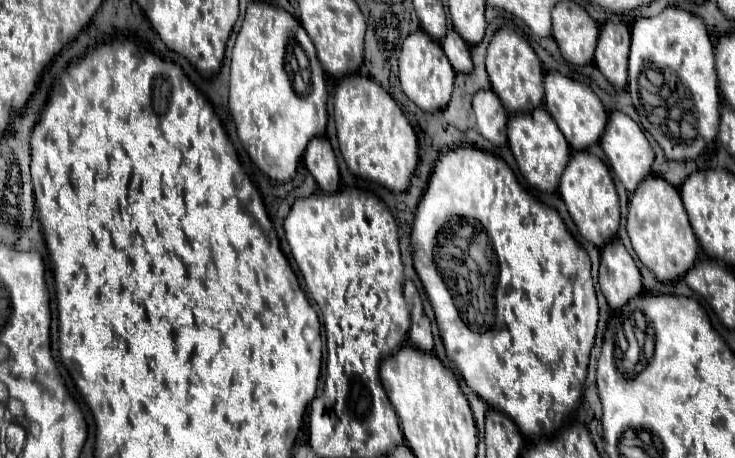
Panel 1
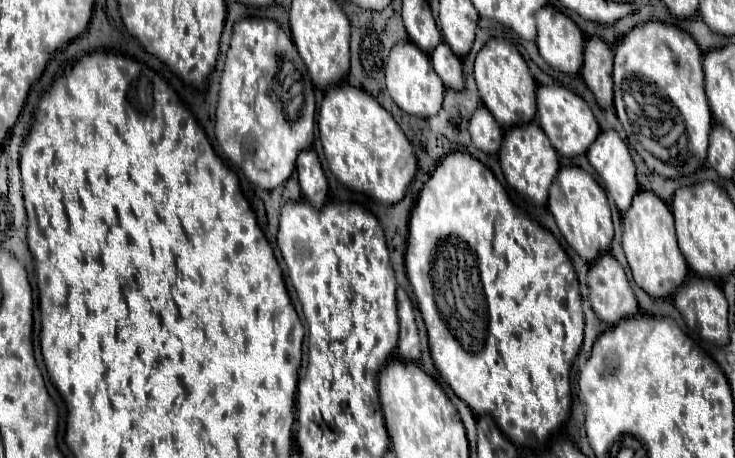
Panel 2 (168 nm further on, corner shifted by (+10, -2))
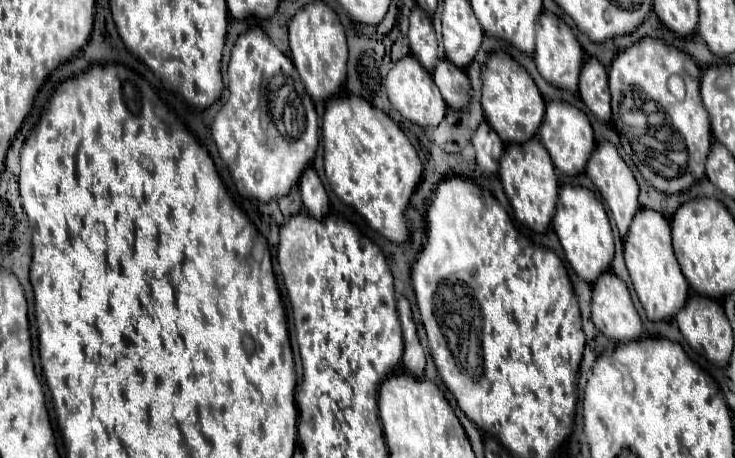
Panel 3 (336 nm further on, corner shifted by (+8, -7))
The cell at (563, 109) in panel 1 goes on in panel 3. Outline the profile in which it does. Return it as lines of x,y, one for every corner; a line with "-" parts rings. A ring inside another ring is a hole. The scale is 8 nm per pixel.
564,101
546,103
546,115
540,125
538,137
540,137
542,145
548,149
552,163
566,175
582,173
586,167
586,159
590,157
590,151
594,151
594,145
596,145
594,131
592,131
592,125
590,125
586,113

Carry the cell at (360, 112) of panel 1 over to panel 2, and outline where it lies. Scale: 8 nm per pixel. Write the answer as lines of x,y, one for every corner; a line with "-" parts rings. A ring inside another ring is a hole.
350,84
328,88
318,114
318,130
326,162
342,186
360,190
380,204
396,204
404,198
416,174
416,154
392,114
376,98

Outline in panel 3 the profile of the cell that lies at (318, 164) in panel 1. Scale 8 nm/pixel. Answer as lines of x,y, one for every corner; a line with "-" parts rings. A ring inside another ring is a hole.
314,167
304,169
304,173
300,175
300,181
298,181
298,187
300,187
300,195
302,195
302,203
304,203
306,211
310,215
314,215
316,219
326,217
328,195
326,195
324,185
322,185
318,173
314,171

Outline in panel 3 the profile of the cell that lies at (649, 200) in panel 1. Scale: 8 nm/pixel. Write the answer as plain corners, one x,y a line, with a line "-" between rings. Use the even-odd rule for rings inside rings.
640,209
634,215
634,223
624,241
624,261
634,283
636,295
652,321
672,319
678,313
678,307
686,303
688,297
688,281
682,275
678,261
672,251
672,237
670,237
670,223
654,209

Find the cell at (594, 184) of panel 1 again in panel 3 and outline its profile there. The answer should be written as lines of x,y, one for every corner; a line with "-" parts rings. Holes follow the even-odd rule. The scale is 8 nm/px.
562,185
560,187
552,227
564,247
570,267
578,273
578,277
592,283
594,279
598,279
598,275
602,275
604,271
610,269
610,263
614,257
612,225
610,225
604,205
588,187
580,187
580,185

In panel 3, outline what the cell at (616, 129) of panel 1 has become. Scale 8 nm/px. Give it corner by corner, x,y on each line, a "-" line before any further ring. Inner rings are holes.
602,141
602,143
596,145
596,149
592,153
592,157
590,157
588,165
586,165
586,173
592,179
592,183
598,187
602,199
606,201
606,205
608,205
608,209
610,209
616,225
618,225
620,237
626,237
628,227
632,223
632,217
640,209
640,203
638,203
638,183
636,183
636,177
634,177
632,169
618,155
618,149
616,149
614,143

